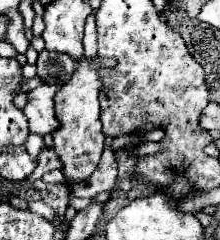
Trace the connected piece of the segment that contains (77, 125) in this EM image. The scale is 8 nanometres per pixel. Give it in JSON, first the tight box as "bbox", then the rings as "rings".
{"bbox":[53,56,115,186],"rings":[[[99,56],[91,58],[91,62],[85,58],[79,60],[79,68],[71,76],[71,80],[63,84],[55,96],[55,110],[57,110],[57,118],[61,126],[53,134],[53,140],[55,140],[55,154],[63,162],[63,176],[65,176],[63,184],[65,186],[87,180],[97,168],[103,146],[105,146],[103,144],[105,136],[101,132],[101,122],[99,122],[99,90],[101,90],[99,68],[101,66],[115,66],[115,60],[113,58],[105,60]]]}

